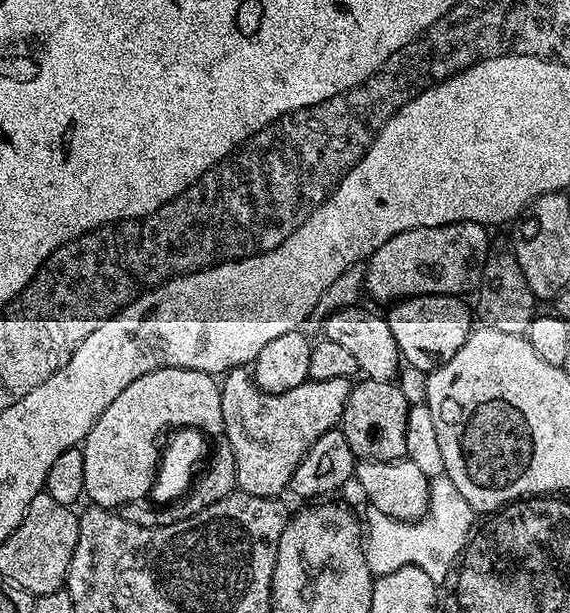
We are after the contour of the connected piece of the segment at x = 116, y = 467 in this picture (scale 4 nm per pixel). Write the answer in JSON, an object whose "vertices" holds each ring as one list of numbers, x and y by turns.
{"vertices":[[166,367,134,379,90,427,82,448,86,459,87,500,103,509,119,510,126,503,145,500,151,494,160,467,160,436,178,429,199,429,205,435,224,432,221,382,213,374]]}

